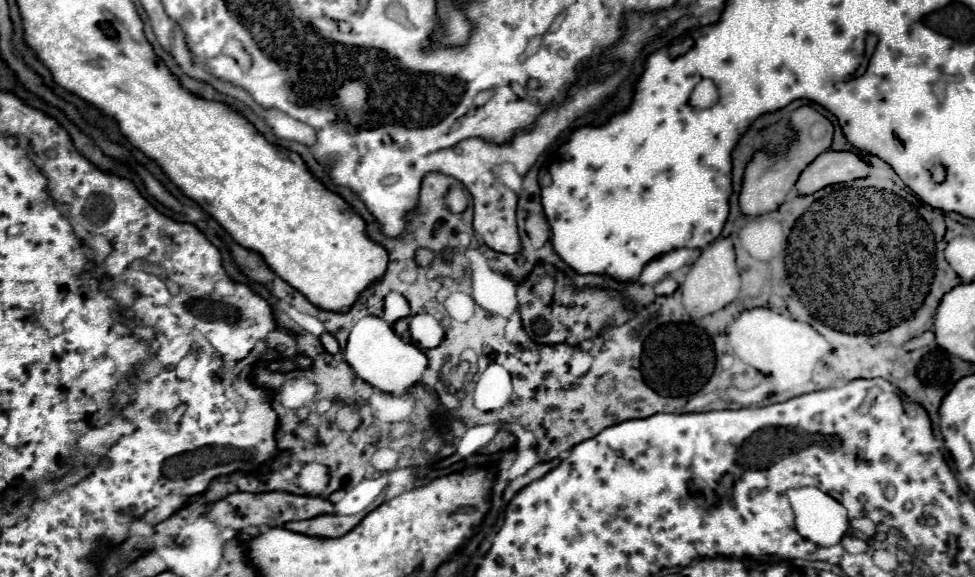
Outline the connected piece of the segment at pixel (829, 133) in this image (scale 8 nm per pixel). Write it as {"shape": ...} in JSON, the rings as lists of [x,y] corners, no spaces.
{"shape":[[[802,105],[796,111],[792,111],[790,123],[798,131],[798,139],[794,141],[794,145],[790,147],[790,151],[784,157],[772,157],[772,155],[764,153],[764,151],[758,151],[754,155],[754,159],[748,163],[748,167],[746,167],[744,183],[742,183],[742,191],[740,191],[740,209],[746,215],[760,215],[760,213],[772,211],[778,205],[782,205],[786,201],[788,193],[794,189],[800,173],[820,153],[824,153],[832,145],[834,125],[824,115],[820,115],[814,107]]]}

